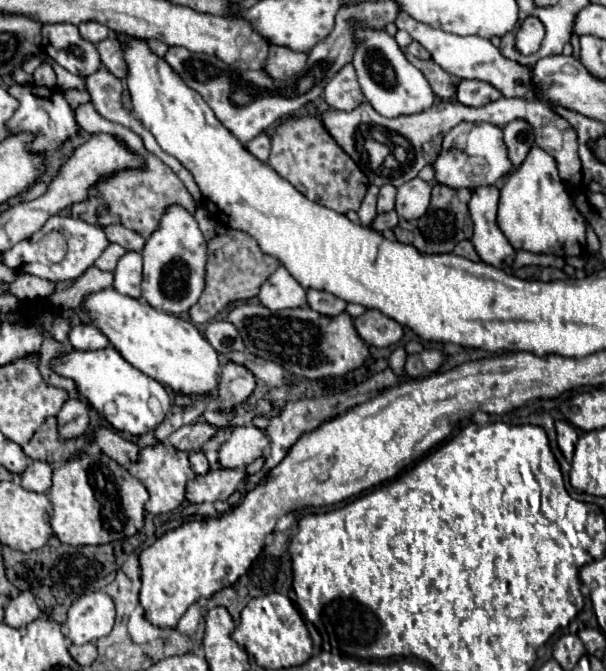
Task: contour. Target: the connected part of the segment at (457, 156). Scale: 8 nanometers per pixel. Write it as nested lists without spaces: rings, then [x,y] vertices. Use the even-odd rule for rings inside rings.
[[[462,122],[444,136],[444,148],[438,160],[434,162],[436,180],[450,188],[478,188],[498,184],[498,180],[506,178],[512,172],[512,164],[508,160],[508,152],[502,140],[502,130],[488,122]]]

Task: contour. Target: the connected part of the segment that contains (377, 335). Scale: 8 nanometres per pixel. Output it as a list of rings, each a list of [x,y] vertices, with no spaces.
[[[366,310],[354,320],[358,334],[376,348],[392,346],[404,336],[404,326],[396,320],[384,316],[380,310]]]

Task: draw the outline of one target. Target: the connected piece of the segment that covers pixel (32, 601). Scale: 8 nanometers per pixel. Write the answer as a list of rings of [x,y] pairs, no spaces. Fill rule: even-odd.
[[[20,592],[16,598],[10,600],[6,606],[6,618],[4,622],[12,628],[26,628],[30,622],[40,618],[40,608],[36,604],[36,598],[30,592]]]

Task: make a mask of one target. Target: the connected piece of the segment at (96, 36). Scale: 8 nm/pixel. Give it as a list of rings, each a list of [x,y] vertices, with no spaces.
[[[84,22],[78,28],[80,28],[82,38],[86,38],[86,40],[90,40],[94,44],[98,44],[104,38],[108,38],[108,34],[110,34],[110,30],[104,28],[104,24],[100,24],[100,22]]]

